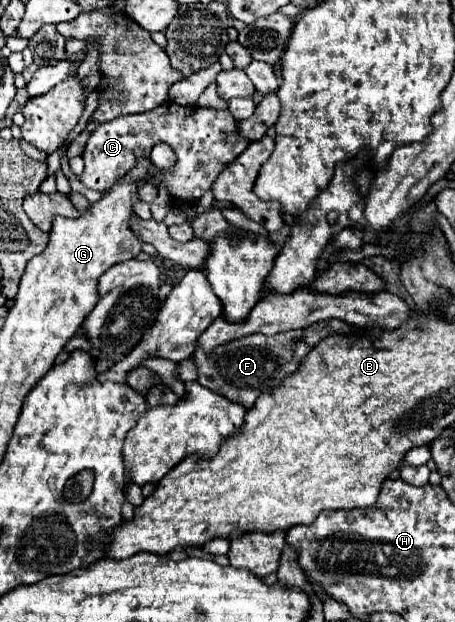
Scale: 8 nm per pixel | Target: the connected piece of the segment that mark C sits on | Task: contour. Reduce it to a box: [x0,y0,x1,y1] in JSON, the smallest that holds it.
[77,101,247,201]

